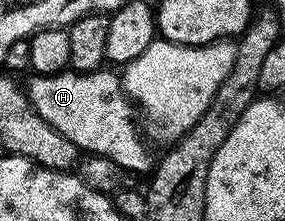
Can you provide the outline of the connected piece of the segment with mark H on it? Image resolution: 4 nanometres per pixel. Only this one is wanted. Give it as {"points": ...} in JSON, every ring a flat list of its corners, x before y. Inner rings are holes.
{"points":[[107,67,93,70,91,73,64,71,45,75,36,73,25,81,25,92,31,100,31,106,69,143,76,145,84,154,96,153,113,163,117,163,128,174,150,174,153,169,151,149,135,122,136,106,127,92,118,72,110,73]]}

